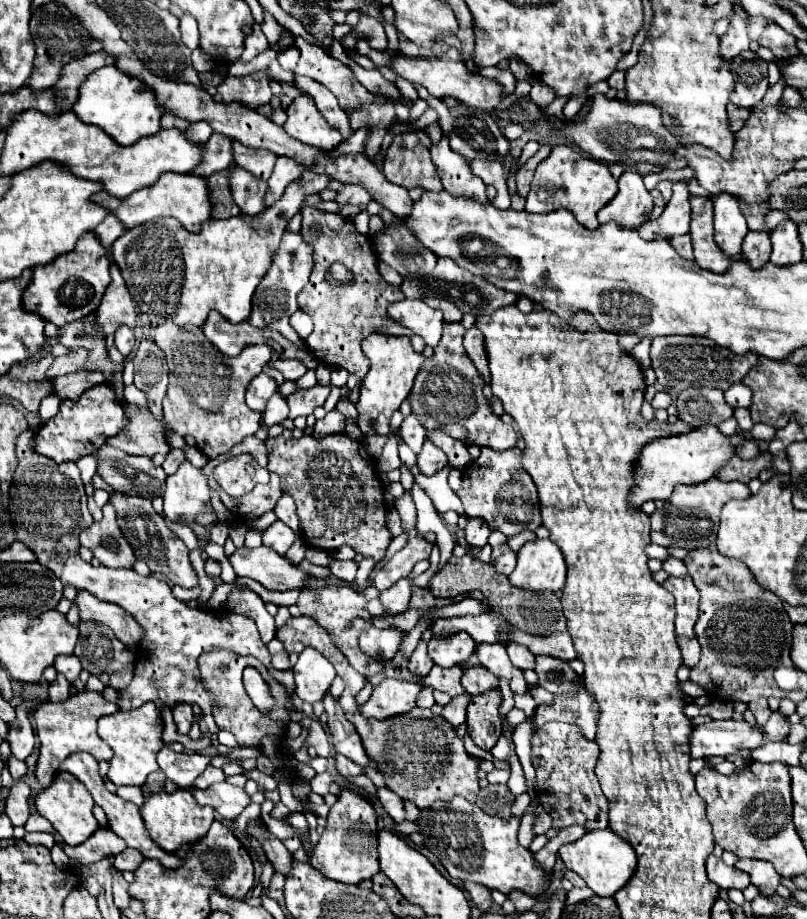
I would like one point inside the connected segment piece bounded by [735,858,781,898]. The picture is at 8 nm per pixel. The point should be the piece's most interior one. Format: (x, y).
(763, 876)

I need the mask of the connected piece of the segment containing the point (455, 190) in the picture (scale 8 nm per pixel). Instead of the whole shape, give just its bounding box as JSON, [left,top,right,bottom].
[431,140,487,204]

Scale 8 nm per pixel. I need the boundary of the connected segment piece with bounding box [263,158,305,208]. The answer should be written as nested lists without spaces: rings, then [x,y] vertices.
[[[277,158],[275,162],[275,168],[273,168],[273,174],[271,178],[267,180],[267,194],[265,194],[265,200],[263,204],[269,208],[273,202],[277,202],[285,188],[295,182],[301,174],[303,174],[305,168],[299,168],[299,164],[295,164],[293,160],[287,160],[287,158]]]

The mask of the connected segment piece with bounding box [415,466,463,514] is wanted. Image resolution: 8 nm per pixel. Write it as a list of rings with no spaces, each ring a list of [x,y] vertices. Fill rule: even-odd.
[[[449,466],[443,468],[443,472],[437,472],[435,476],[423,476],[423,474],[417,474],[415,476],[415,482],[421,484],[421,488],[427,492],[427,496],[433,500],[437,512],[449,512],[449,510],[455,510],[457,514],[463,514],[463,504],[461,500],[457,498],[457,494],[449,488],[447,484],[447,476],[449,476]]]

